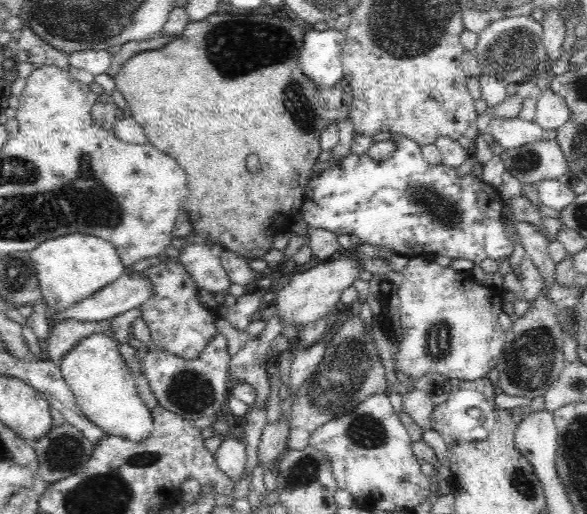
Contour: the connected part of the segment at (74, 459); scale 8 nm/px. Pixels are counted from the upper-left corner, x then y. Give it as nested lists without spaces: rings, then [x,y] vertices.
[[[65,421],[61,425],[51,427],[45,437],[31,439],[29,444],[36,451],[39,461],[38,475],[47,485],[61,481],[65,477],[71,477],[75,473],[81,473],[94,450],[93,442],[89,441],[75,426]]]

